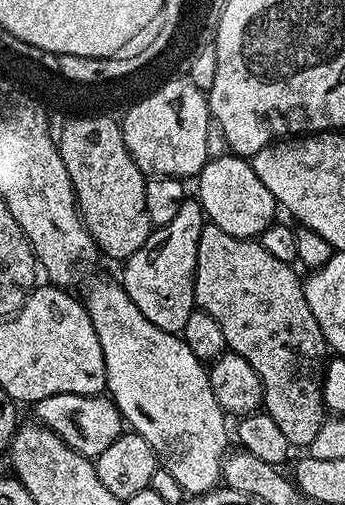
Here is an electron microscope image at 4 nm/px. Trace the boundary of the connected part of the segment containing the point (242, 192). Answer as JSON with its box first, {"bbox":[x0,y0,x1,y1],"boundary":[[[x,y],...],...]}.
{"bbox":[197,152,277,240],"boundary":[[[223,152],[220,158],[208,157],[203,170],[197,175],[198,182],[197,201],[203,207],[206,221],[221,228],[221,232],[255,240],[265,232],[265,228],[269,228],[272,222],[276,221],[277,203],[273,192],[269,192],[269,188],[261,184],[261,176],[253,172],[248,159],[230,152]]]}

